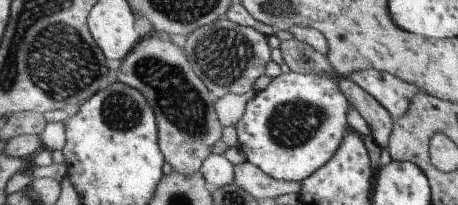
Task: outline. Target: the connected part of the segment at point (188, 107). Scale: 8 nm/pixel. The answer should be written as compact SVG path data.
M149 34L141 38L134 49L116 64L116 67L117 81L135 87L143 97L148 99L148 103L156 115L156 123L159 125L159 144L165 155L165 161L174 170L183 174L193 174L200 170L208 157L212 155L212 151L214 151L212 147L222 139L224 129L215 106L218 97L196 75L184 48L174 45L168 37Z

